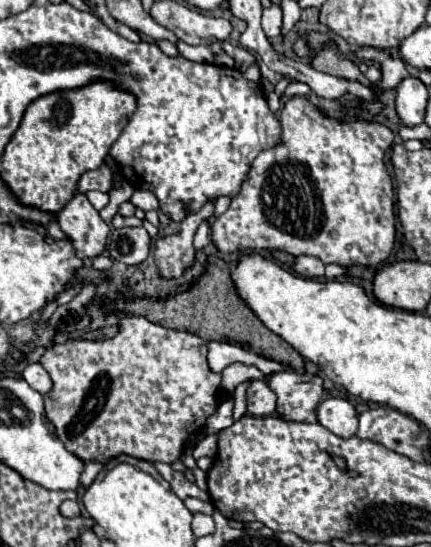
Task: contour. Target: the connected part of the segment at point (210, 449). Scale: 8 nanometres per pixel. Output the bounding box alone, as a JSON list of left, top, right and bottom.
[192,437,217,459]

